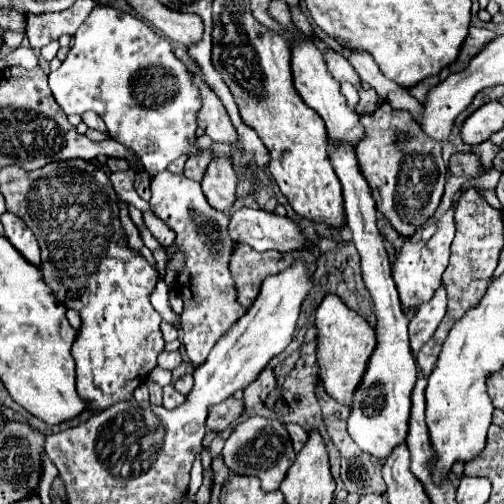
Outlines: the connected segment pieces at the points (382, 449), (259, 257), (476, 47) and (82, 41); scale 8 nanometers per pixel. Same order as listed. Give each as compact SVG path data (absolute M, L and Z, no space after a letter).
M328 141L328 153L344 189L344 209L346 209L348 227L352 229L352 241L358 253L362 255L362 277L366 289L372 295L376 317L378 317L378 327L376 327L378 345L368 361L364 381L354 393L354 405L348 417L348 433L364 453L384 461L388 459L388 453L392 453L392 449L404 443L408 437L408 413L412 407L410 395L418 379L418 369L408 345L408 317L402 311L398 291L390 275L388 255L384 251L382 237L376 227L376 203L372 199L370 187L358 167L358 159L354 157L350 145L334 147L334 143Z
M236 245L230 259L230 271L238 289L238 303L248 309L258 297L260 285L266 277L280 273L282 255L278 251L258 253L248 245Z
M470 27L470 33L468 33L464 45L462 45L462 51L460 51L456 63L452 63L452 65L448 67L450 73L456 73L456 71L460 71L460 69L466 69L468 61L470 61L476 53L480 53L480 49L484 49L486 41L492 41L492 39L496 39L496 33L494 33L494 31L490 31L490 29L480 29L480 27Z
M96 7L88 15L88 21L84 21L76 31L74 43L62 65L50 73L50 89L66 115L96 111L104 119L110 137L134 149L144 169L152 175L164 171L180 155L190 157L202 153L196 147L196 115L200 111L200 91L192 81L192 73L172 53L170 43L162 35L154 33L144 21L128 13L112 7Z

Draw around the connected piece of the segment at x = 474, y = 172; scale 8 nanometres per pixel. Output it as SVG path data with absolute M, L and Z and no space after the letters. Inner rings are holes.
M456 153L456 155L452 155L448 167L450 167L450 173L458 175L458 177L464 177L464 175L480 177L484 173L482 163L480 163L478 155L474 155L474 153Z

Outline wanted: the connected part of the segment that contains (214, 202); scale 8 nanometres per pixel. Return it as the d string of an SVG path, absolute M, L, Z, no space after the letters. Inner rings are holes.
M228 157L214 159L202 179L202 191L208 203L224 213L228 213L236 203L236 185L238 179Z

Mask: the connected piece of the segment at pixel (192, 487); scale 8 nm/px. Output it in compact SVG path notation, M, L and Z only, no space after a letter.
M196 455L193 467L190 472L190 484L188 487L188 499L194 499L203 480L203 467L200 456Z

